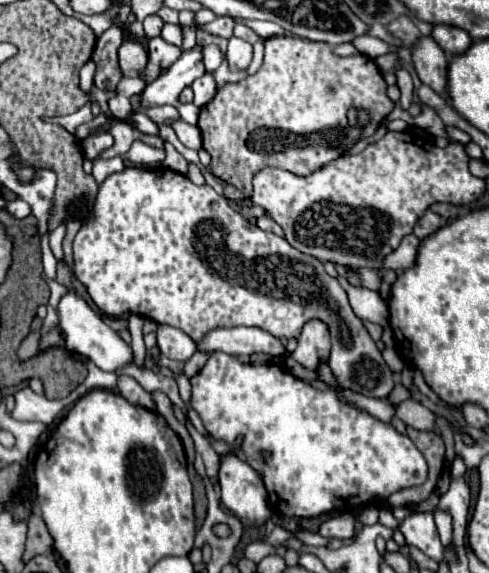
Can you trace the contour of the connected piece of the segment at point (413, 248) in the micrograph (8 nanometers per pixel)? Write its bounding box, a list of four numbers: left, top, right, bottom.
[384,235,422,271]

